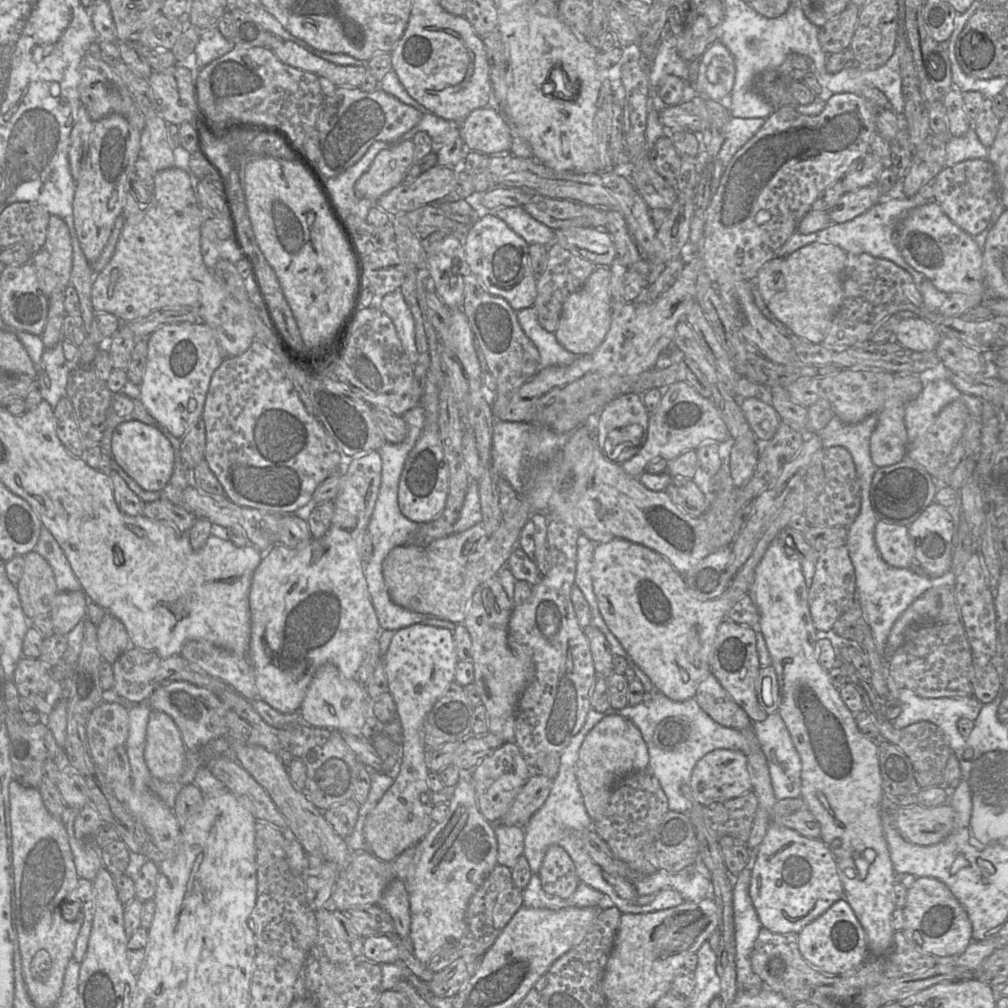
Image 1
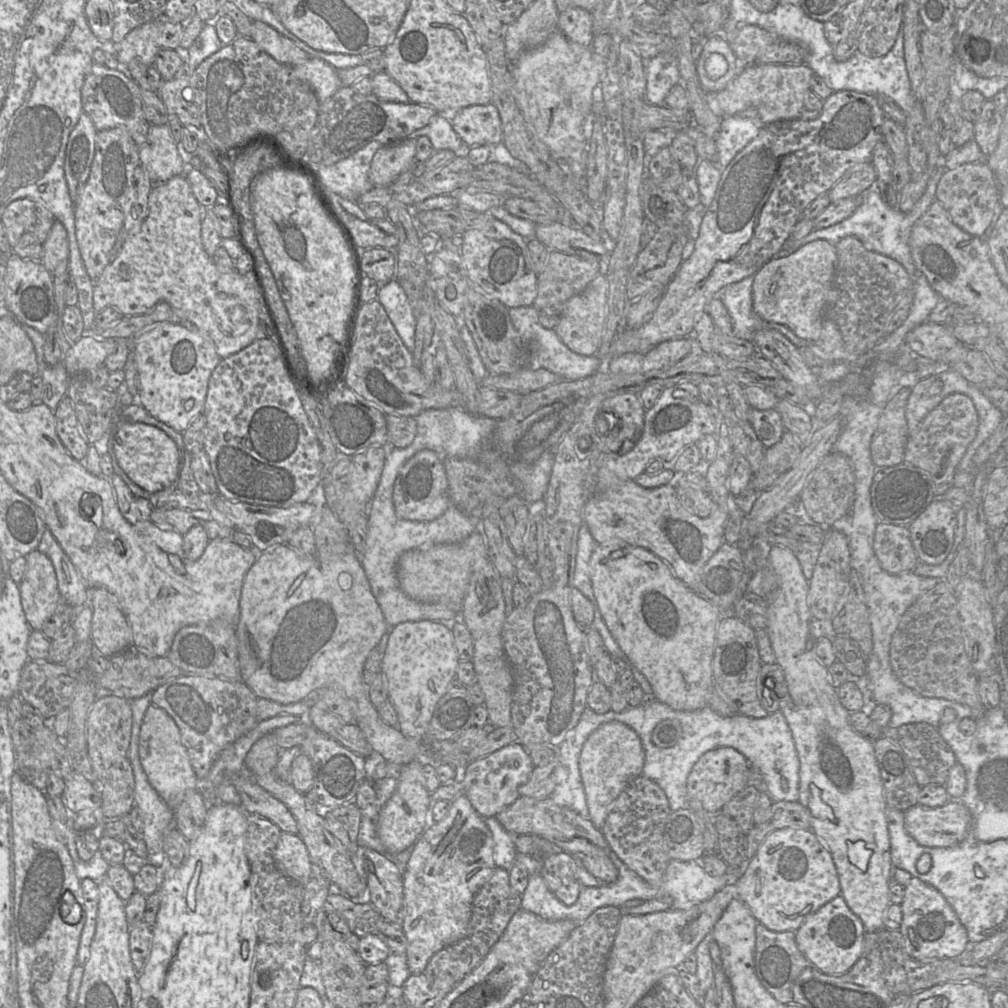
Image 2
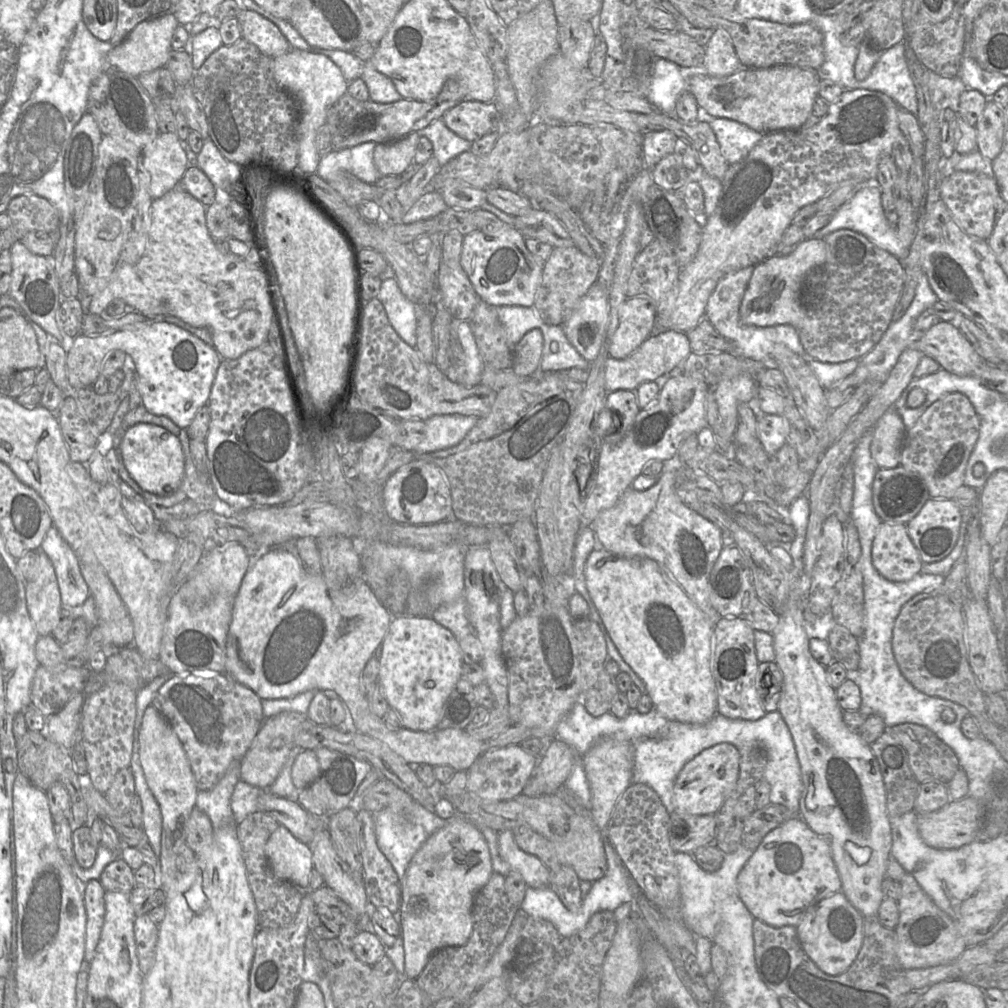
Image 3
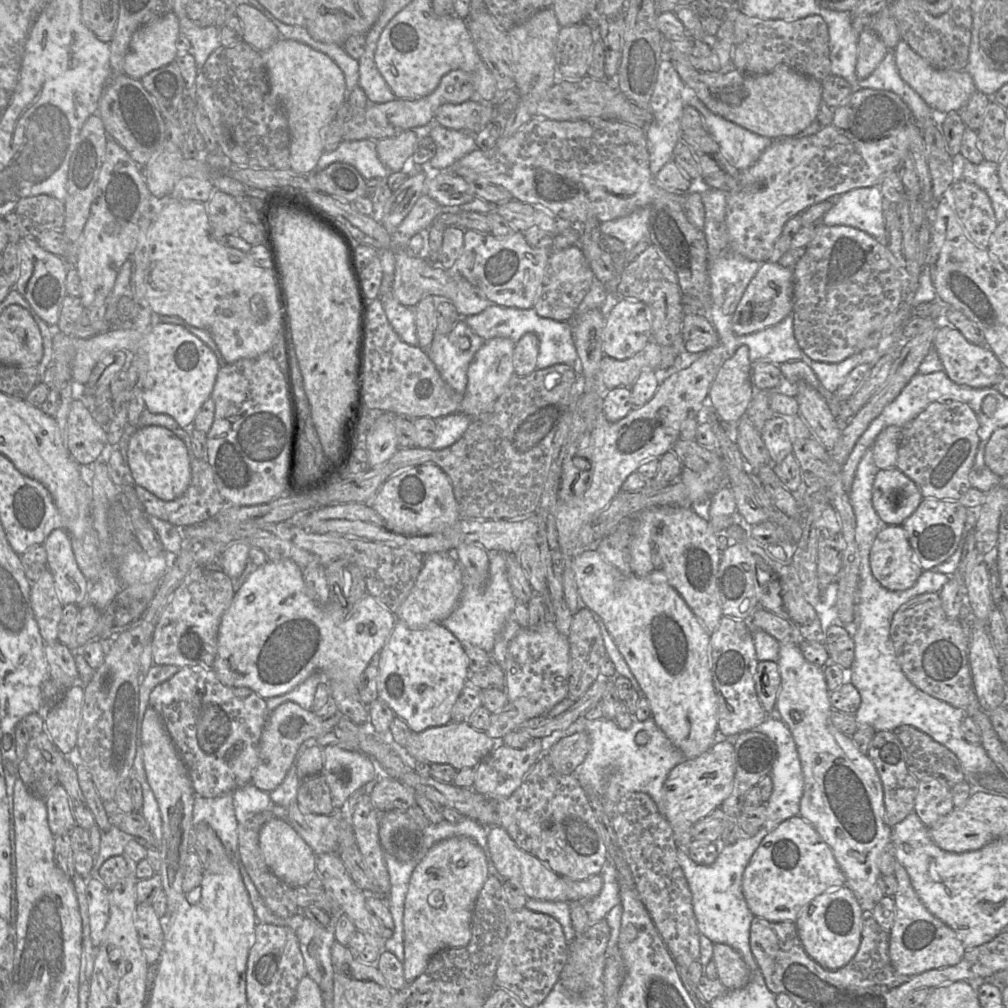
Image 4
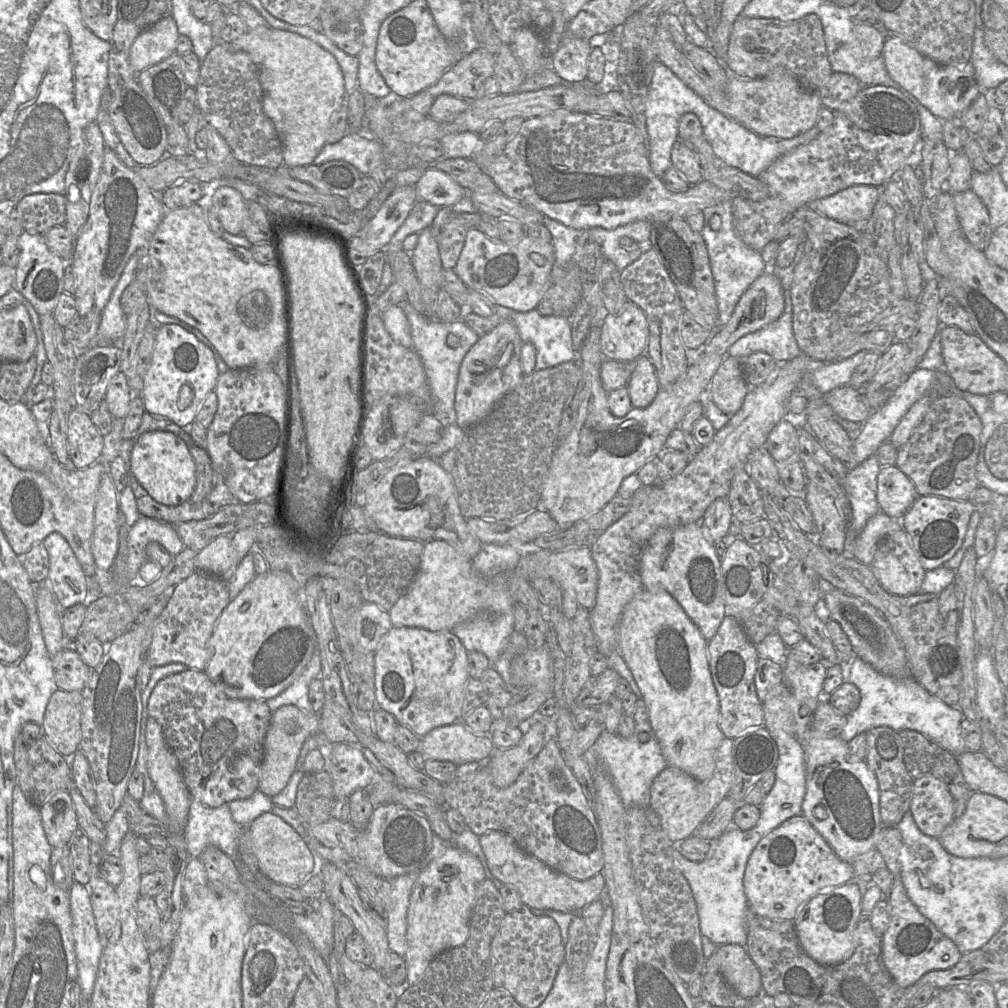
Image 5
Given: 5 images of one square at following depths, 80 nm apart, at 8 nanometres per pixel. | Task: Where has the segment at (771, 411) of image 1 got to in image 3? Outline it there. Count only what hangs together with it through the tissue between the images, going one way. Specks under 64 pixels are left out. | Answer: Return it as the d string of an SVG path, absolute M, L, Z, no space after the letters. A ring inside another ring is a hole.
M764 414L756 418L757 438L769 456L788 442L789 425L782 415Z

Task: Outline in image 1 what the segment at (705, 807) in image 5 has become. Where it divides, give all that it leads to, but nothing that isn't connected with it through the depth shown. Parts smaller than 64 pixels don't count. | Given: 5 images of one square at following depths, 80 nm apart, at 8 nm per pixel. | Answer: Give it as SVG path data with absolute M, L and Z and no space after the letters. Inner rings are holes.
M716 749L709 752L697 762L689 785L692 798L703 806L742 796L752 790L746 755L741 751L730 749Z

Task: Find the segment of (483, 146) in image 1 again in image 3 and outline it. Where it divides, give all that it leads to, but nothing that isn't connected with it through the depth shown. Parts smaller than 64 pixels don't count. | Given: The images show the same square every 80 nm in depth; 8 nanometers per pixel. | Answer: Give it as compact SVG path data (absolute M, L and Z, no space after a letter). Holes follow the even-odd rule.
M463 100L448 111L442 120L455 134L473 142L499 126L499 112L494 100Z

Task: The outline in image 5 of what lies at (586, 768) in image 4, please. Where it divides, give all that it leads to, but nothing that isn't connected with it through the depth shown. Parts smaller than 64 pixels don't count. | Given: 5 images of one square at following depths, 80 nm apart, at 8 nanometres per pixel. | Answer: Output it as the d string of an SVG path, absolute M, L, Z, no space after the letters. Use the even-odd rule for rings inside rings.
M649 721L636 723L633 736L627 739L605 730L588 750L588 755L597 756L604 764L625 808L650 807L650 787L668 763ZM642 732L649 734L646 743L638 740L637 736Z

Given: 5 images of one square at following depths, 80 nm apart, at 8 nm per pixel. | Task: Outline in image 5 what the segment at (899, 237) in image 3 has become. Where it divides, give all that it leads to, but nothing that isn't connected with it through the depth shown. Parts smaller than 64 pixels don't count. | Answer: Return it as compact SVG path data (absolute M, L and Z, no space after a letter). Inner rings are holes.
M853 185L807 206L821 215L853 226L864 232L865 223L872 215L881 187Z

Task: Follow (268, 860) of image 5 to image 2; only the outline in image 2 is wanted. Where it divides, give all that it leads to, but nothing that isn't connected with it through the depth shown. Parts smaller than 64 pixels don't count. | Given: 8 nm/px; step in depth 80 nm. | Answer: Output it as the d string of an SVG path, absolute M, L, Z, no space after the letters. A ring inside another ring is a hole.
M282 832L274 850L278 870L285 876L305 886L311 878L311 859L299 835Z

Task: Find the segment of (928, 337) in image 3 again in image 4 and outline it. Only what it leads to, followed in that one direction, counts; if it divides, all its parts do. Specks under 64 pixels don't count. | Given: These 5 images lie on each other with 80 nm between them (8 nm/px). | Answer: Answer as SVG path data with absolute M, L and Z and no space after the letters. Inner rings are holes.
M949 324L938 327L933 347L940 357L944 371L957 384L973 388L994 387L1007 373L997 356L987 346L969 342L957 328Z

